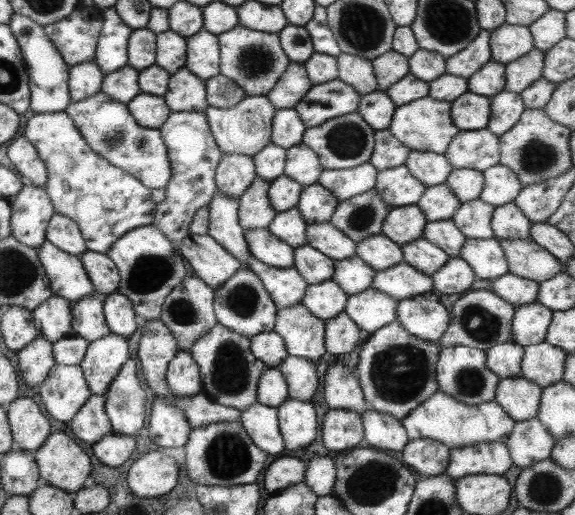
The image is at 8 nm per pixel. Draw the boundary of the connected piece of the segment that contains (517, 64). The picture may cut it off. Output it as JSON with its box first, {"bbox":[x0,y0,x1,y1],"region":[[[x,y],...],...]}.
{"bbox":[504,48,544,94],"region":[[[532,48],[518,59],[504,64],[504,90],[519,94],[541,77],[544,52]]]}

